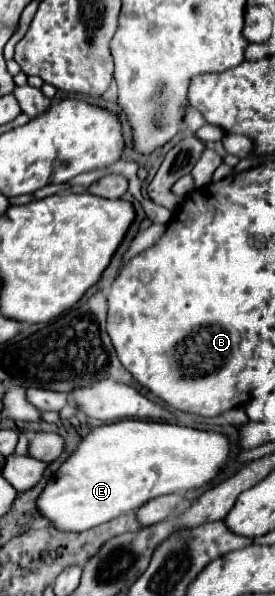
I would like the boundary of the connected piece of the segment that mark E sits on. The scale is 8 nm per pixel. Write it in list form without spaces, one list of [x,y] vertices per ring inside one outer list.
[[[121,420],[105,424],[89,432],[71,458],[57,470],[55,478],[45,486],[37,506],[41,514],[59,530],[81,532],[93,526],[105,524],[121,514],[135,512],[145,502],[165,496],[165,494],[183,494],[213,482],[219,472],[225,468],[231,456],[231,440],[221,432],[205,432],[179,424],[165,422],[145,422],[145,420]]]

